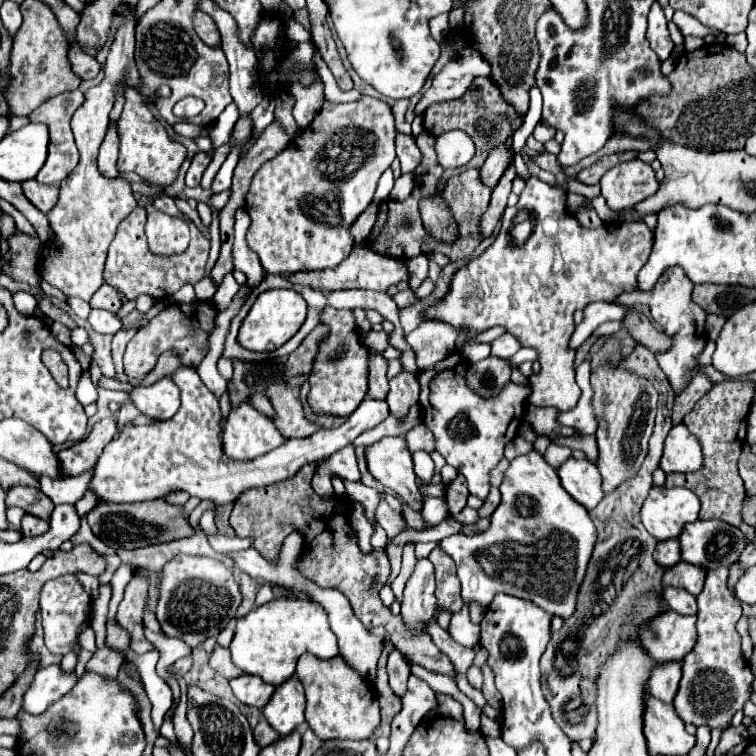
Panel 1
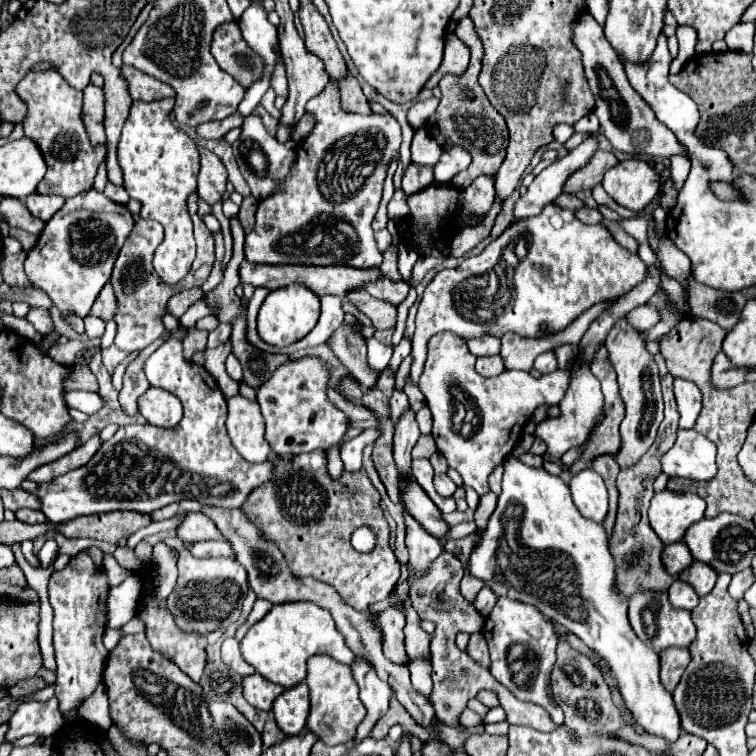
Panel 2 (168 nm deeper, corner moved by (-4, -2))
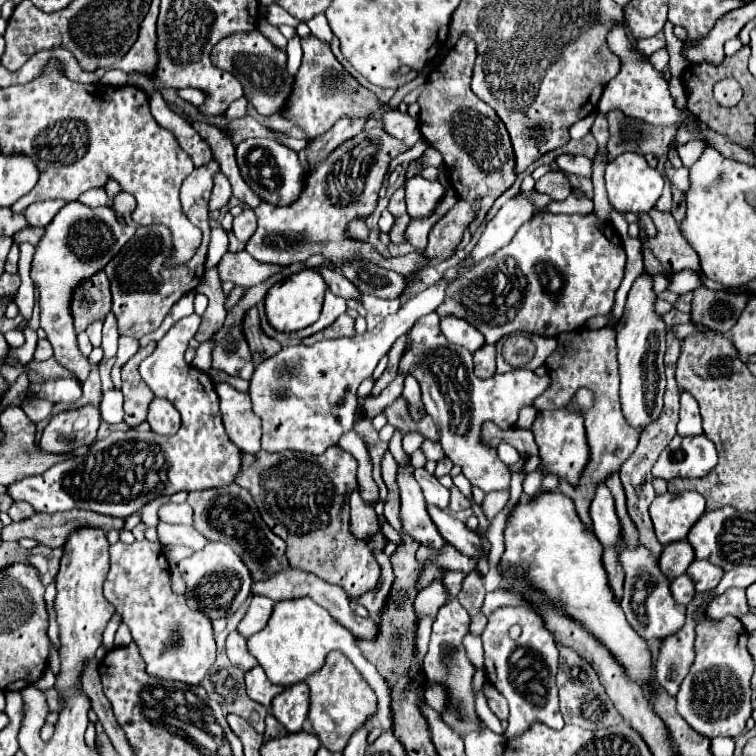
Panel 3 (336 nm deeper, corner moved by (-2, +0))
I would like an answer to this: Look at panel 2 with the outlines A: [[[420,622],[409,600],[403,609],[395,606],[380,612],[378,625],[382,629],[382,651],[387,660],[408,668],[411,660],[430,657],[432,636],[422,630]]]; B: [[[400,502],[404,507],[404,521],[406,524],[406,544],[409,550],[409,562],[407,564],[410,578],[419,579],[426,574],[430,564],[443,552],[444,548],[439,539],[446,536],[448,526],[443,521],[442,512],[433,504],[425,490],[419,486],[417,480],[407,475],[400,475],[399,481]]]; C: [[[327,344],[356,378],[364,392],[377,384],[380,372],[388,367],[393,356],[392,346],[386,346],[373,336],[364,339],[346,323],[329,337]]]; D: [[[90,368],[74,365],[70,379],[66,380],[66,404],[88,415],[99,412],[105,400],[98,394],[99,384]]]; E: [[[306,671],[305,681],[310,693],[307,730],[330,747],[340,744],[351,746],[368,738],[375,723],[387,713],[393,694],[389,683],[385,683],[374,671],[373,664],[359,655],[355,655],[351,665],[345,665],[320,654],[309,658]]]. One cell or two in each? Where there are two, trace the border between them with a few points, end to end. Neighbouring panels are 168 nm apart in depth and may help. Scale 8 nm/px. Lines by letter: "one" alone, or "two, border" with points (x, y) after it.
A: two, border (403, 609), (405, 616), (405, 622), (402, 627), (404, 646), (406, 653), (411, 659)
B: two, border (405, 512), (422, 527), (438, 539)
C: two, border (365, 339), (366, 360), (379, 372)
D: two, border (67, 390), (93, 390), (97, 392)
E: two, border (350, 665), (352, 678), (359, 690), (358, 698), (365, 709), (353, 743)

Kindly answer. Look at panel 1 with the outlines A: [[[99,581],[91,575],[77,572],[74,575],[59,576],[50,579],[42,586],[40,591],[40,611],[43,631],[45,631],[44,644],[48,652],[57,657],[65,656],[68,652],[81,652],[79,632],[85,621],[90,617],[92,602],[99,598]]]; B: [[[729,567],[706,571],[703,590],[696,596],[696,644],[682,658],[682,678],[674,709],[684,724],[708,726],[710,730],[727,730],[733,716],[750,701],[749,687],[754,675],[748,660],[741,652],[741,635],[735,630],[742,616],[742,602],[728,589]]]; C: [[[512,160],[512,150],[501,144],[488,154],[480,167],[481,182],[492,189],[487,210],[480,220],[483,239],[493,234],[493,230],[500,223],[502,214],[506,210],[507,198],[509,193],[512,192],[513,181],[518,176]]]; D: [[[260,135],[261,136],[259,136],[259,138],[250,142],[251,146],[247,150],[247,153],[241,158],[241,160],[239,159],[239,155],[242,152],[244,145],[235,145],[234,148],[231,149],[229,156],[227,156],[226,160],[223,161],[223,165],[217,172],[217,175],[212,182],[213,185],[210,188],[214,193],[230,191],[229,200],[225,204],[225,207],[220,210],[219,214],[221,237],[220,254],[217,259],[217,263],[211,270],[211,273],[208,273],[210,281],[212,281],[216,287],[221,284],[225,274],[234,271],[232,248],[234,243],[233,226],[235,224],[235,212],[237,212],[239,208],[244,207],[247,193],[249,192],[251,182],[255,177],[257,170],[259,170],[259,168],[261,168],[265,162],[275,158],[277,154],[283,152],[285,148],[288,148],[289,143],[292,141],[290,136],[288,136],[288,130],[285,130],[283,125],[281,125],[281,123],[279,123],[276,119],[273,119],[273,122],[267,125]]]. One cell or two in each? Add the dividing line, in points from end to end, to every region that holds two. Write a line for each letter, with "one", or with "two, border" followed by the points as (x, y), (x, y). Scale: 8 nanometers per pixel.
A: two, border (74, 574), (74, 577), (92, 601)
B: one
C: two, border (511, 163), (502, 172), (498, 182), (492, 189)
D: two, border (239, 159), (232, 171), (230, 190)

